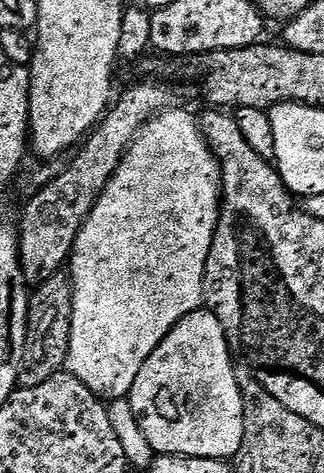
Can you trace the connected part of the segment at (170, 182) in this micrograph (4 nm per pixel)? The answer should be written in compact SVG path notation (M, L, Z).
M174 107L160 113L152 121L146 123L145 128L138 133L125 153L125 158L119 163L115 175L107 183L107 187L99 195L91 215L85 220L85 226L79 231L75 239L73 255L67 262L67 272L73 279L73 322L71 323L71 343L69 354L65 360L68 372L74 373L96 397L110 403L121 398L128 398L131 387L135 387L135 378L143 368L143 363L163 343L163 339L187 315L202 308L205 303L205 268L207 255L211 251L213 232L217 229L217 216L221 213L221 169L205 142L201 133L201 126L196 116L192 117L182 107Z

